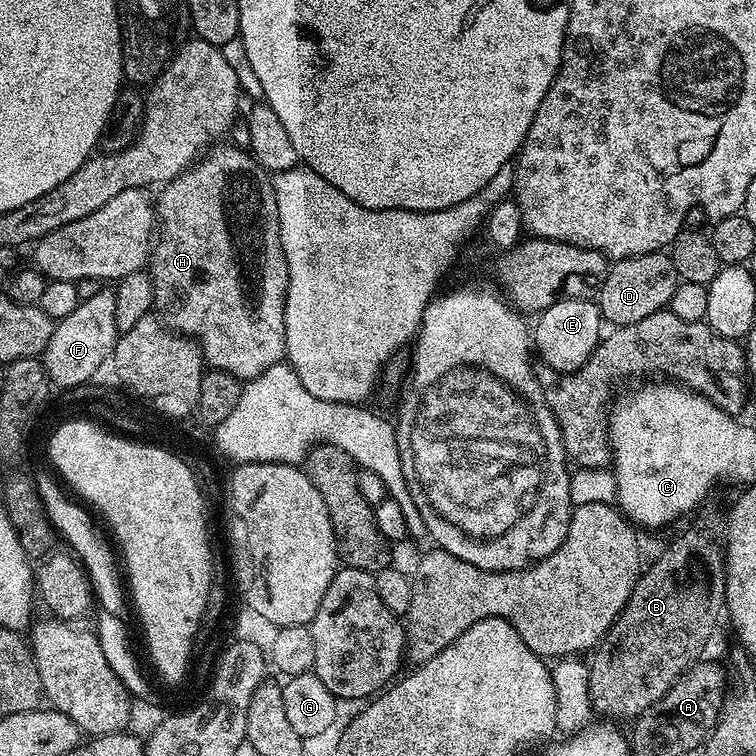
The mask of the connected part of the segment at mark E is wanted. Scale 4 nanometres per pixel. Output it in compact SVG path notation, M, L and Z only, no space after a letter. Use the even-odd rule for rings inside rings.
M566 298L554 302L546 311L535 317L536 328L531 329L530 340L539 363L556 372L573 372L583 366L602 339L600 305L595 299Z

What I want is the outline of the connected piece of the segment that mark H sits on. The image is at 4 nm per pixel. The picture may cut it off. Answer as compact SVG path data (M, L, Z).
M224 142L199 157L195 164L190 165L182 174L178 174L178 178L163 185L159 192L158 199L155 201L158 217L158 239L155 241L150 257L150 275L154 286L155 307L163 315L175 320L176 325L179 325L180 328L188 329L189 332L200 335L205 358L212 360L213 364L220 365L226 374L237 376L241 382L258 378L258 374L270 370L270 366L281 363L286 356L284 303L288 289L288 265L280 245L278 202L274 202L272 176L264 171L264 167L253 158L251 152L236 148L231 142Z

